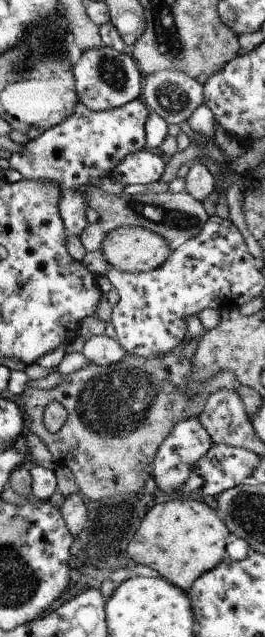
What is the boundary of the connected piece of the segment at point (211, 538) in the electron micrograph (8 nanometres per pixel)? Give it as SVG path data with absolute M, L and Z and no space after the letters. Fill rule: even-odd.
M173 499L167 503L157 503L145 515L127 547L127 554L135 563L157 571L171 581L172 585L179 586L188 593L201 576L224 561L227 557L226 546L233 537L228 525L215 515L209 504Z

